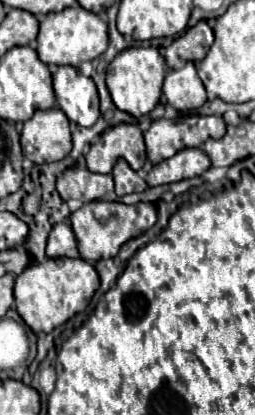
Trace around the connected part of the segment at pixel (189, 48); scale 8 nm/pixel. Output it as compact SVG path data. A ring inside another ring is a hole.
M197 25L187 28L181 36L177 36L171 46L165 50L165 62L171 70L183 68L183 64L187 62L199 62L205 58L210 46L207 46L209 41L205 40L203 32L204 25Z

